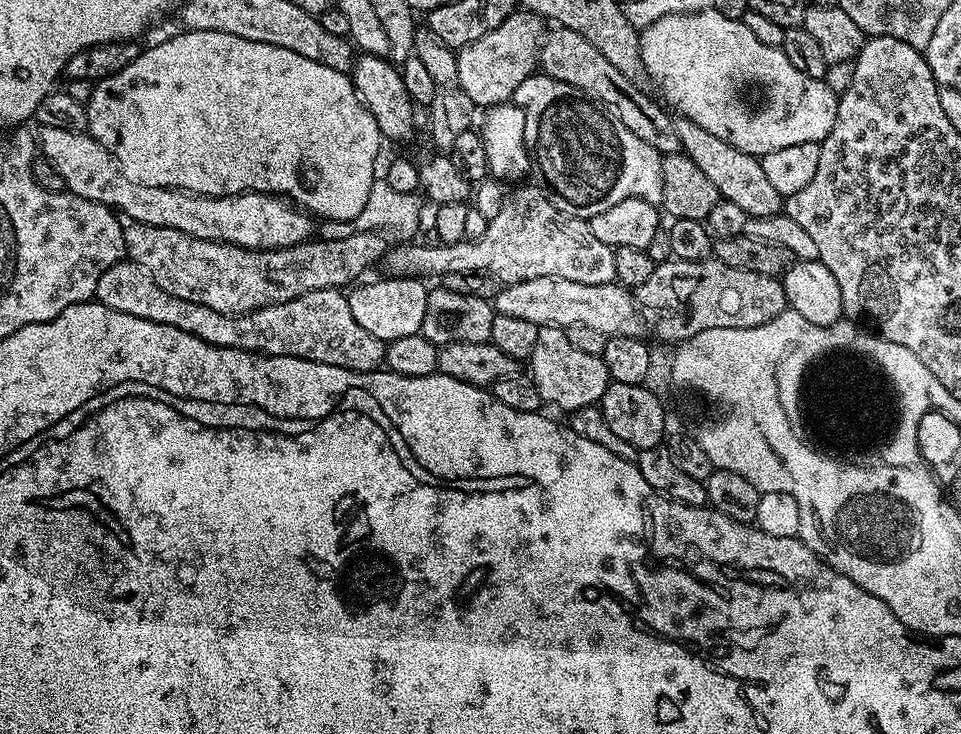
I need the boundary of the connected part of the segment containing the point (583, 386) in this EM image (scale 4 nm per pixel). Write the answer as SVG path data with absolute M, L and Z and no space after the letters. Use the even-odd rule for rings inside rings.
M540 327L530 367L530 379L536 385L541 401L545 405L553 404L554 407L561 408L564 414L570 414L582 406L599 405L602 394L610 383L604 357L578 350L578 346L570 342L567 331L563 328Z

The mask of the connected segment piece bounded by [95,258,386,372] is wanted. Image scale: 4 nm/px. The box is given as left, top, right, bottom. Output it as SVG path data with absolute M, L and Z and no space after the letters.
M125 258L98 278L95 299L110 306L110 310L122 310L122 314L134 314L134 318L176 326L178 330L194 334L194 338L202 338L202 342L214 346L266 356L297 356L351 372L374 372L384 364L385 341L374 338L374 334L358 326L354 314L350 314L347 295L339 288L318 289L292 301L240 315L224 315L209 306L164 293L142 266Z

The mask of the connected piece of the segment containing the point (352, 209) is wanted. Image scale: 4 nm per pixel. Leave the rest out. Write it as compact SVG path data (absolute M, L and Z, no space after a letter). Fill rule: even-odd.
M180 30L177 36L172 36L169 40L154 45L153 48L145 47L140 56L134 58L134 62L130 62L130 66L126 66L126 70L122 70L118 74L110 74L105 80L95 81L90 98L86 102L86 107L88 109L87 131L117 160L118 166L122 168L127 178L132 178L134 182L142 183L145 186L178 188L183 192L196 193L202 196L239 196L243 192L266 192L285 197L313 217L320 216L321 221L326 221L352 220L357 216L362 210L362 206L366 206L366 198L370 198L372 185L378 179L376 159L380 156L382 137L378 130L378 122L374 122L370 110L365 108L363 100L356 95L356 92L292 92L292 72L284 72L284 60L276 60L276 46L270 46L266 42L250 42L250 38L238 38L238 34L222 34L218 30L198 30L197 32ZM324 104L336 104L336 116L332 116L332 112L324 112Z

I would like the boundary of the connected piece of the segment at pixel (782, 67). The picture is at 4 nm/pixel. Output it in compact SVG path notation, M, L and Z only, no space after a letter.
M713 7L706 8L702 12L683 12L682 14L670 14L666 18L658 18L658 22L654 22L649 28L640 32L640 53L644 59L646 76L649 76L660 87L660 92L664 95L665 100L663 103L669 109L677 108L683 119L702 126L702 130L710 130L710 134L714 134L714 138L722 138L722 142L730 142L730 146L738 146L738 150L751 156L759 158L770 154L770 150L782 150L782 146L798 146L798 142L819 144L821 140L825 140L834 126L834 118L838 114L838 93L830 90L830 86L824 79L810 78L810 74L802 74L802 70L797 70L790 63L790 58L786 58L786 54L780 47L766 46L766 42L762 42L758 38L754 38L754 34L750 34L750 30L745 26L743 20L726 18L726 14L716 11Z

